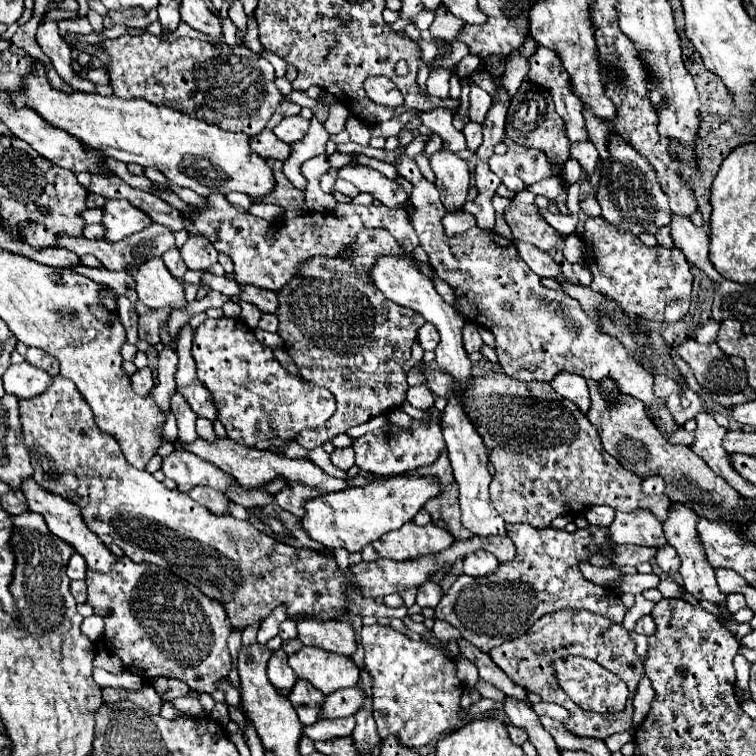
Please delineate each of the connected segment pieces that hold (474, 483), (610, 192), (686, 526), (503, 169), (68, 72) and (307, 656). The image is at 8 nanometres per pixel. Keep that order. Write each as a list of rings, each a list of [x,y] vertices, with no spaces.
[[[451,399],[447,403],[447,407],[443,411],[443,417],[441,417],[441,429],[443,429],[443,437],[445,437],[445,443],[447,443],[447,449],[449,449],[453,475],[455,475],[455,481],[459,485],[459,505],[461,505],[461,521],[463,521],[463,525],[469,531],[473,531],[475,535],[479,535],[479,537],[505,535],[505,521],[491,507],[491,499],[489,499],[491,475],[487,471],[485,445],[483,445],[479,433],[475,431],[475,427],[471,425],[471,421],[465,417],[465,411],[459,405],[459,399]]]
[[[609,137],[609,151],[611,161],[603,161],[601,187],[597,195],[597,201],[601,205],[601,217],[617,227],[623,227],[623,231],[631,231],[633,235],[639,235],[641,231],[657,233],[659,227],[669,225],[669,201],[667,195],[661,191],[649,161],[643,159],[619,137]]]
[[[671,503],[669,507],[669,517],[663,523],[663,531],[665,537],[669,541],[671,547],[675,547],[675,551],[679,553],[681,559],[681,577],[683,577],[683,587],[695,597],[695,599],[705,599],[711,601],[715,605],[727,605],[727,595],[719,591],[717,579],[715,579],[715,569],[707,563],[707,557],[703,555],[703,543],[699,543],[699,533],[695,533],[699,515],[695,515],[695,511],[687,509],[687,503]]]
[[[503,139],[509,151],[505,155],[491,157],[491,171],[495,175],[517,175],[525,185],[533,185],[543,181],[545,177],[557,177],[551,167],[551,159],[543,155],[543,151],[535,151],[531,147],[523,147],[513,139]]]
[[[45,23],[39,27],[37,33],[37,43],[41,45],[43,53],[51,59],[55,71],[75,89],[75,91],[97,91],[95,85],[87,79],[75,77],[73,65],[71,65],[71,49],[59,35],[57,23]]]
[[[303,647],[293,653],[289,657],[289,667],[299,679],[307,679],[323,695],[355,687],[359,681],[359,667],[351,657],[327,653],[317,647]]]

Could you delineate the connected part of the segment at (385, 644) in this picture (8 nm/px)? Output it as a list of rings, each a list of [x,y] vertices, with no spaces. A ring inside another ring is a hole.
[[[379,623],[361,627],[361,645],[365,649],[365,669],[373,677],[373,717],[379,737],[395,735],[405,747],[417,749],[461,727],[459,701],[463,685],[451,657]]]

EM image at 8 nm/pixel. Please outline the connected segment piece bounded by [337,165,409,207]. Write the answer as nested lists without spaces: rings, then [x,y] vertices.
[[[345,165],[337,169],[337,177],[353,183],[359,191],[371,193],[387,207],[401,207],[401,203],[409,201],[409,195],[397,185],[397,181],[389,181],[383,173],[365,167],[365,165]]]

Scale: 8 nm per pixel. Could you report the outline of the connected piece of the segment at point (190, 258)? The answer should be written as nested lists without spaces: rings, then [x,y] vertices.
[[[189,235],[187,243],[181,247],[181,257],[191,271],[207,271],[217,263],[217,255],[211,241],[203,235]]]

